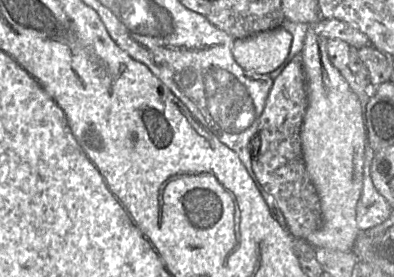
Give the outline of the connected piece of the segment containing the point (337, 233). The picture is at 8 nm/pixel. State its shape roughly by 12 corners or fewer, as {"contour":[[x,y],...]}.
{"contour":[[309,25],[301,52],[302,156],[323,224],[306,241],[360,234],[363,105]]}

